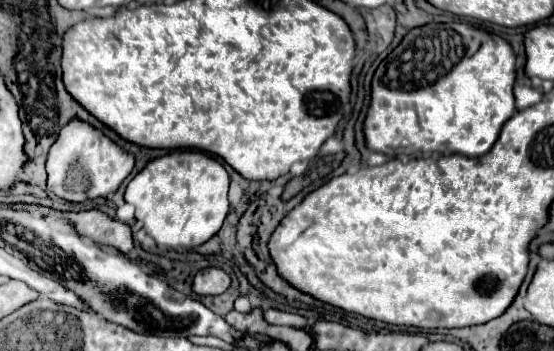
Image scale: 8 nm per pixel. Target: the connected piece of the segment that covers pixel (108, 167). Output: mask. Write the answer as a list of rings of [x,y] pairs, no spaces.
[[[70,121],[62,127],[58,141],[50,147],[48,153],[48,189],[70,201],[82,203],[86,199],[110,197],[118,191],[122,181],[130,175],[134,167],[134,157],[104,137],[100,131],[92,129],[84,121]]]

